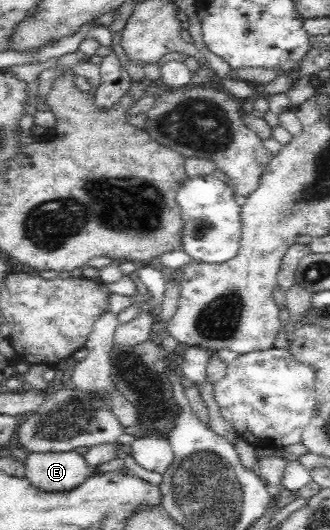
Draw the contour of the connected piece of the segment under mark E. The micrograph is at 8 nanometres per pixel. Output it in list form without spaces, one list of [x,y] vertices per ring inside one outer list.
[[[75,451],[31,452],[24,465],[26,481],[44,493],[71,492],[92,476],[86,460]]]

